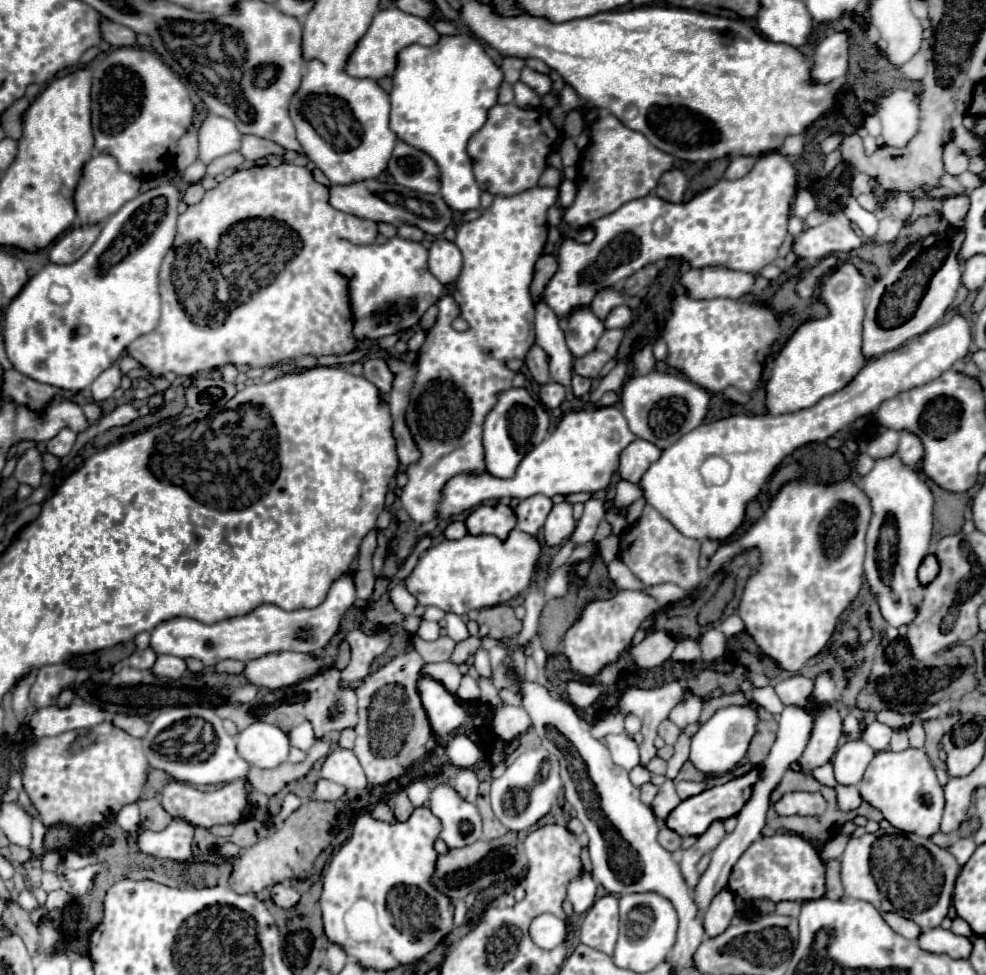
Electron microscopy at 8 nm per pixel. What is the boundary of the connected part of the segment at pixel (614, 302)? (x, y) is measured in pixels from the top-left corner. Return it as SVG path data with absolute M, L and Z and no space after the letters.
M609 289L609 291L601 291L601 295L597 295L597 297L593 299L591 309L593 309L593 313L595 313L601 321L605 321L607 315L609 315L609 311L615 309L615 307L619 307L619 305L623 305L623 301L625 301L625 299L623 299L621 291Z

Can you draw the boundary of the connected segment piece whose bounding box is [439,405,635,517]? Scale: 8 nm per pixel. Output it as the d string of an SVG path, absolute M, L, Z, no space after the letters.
M595 407L595 409L581 409L565 415L557 429L539 443L517 467L515 477L511 479L497 479L489 473L483 475L457 475L453 477L445 489L443 499L439 503L439 515L449 517L463 513L465 509L475 507L477 503L491 501L491 499L527 499L531 495L569 495L569 493L595 493L605 491L611 483L613 473L619 467L621 451L635 441L623 413L619 407Z

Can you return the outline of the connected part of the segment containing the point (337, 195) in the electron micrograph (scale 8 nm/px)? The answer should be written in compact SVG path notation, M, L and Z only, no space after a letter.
M377 179L353 183L353 185L331 185L331 199L329 203L345 213L351 213L361 219L369 219L375 223L391 223L395 227L399 225L415 225L421 231L429 235L443 235L447 225L453 221L453 209L445 203L441 195L427 195L427 193L417 193L409 191L407 187L401 185L387 185Z

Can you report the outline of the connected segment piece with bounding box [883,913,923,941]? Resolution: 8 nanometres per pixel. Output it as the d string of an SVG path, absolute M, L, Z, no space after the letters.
M883 913L883 915L885 915L885 921L889 923L889 927L893 927L893 931L897 931L899 935L903 935L911 941L915 941L923 933L923 929L917 923L913 923L911 919L905 919L905 917L893 915L893 913Z

